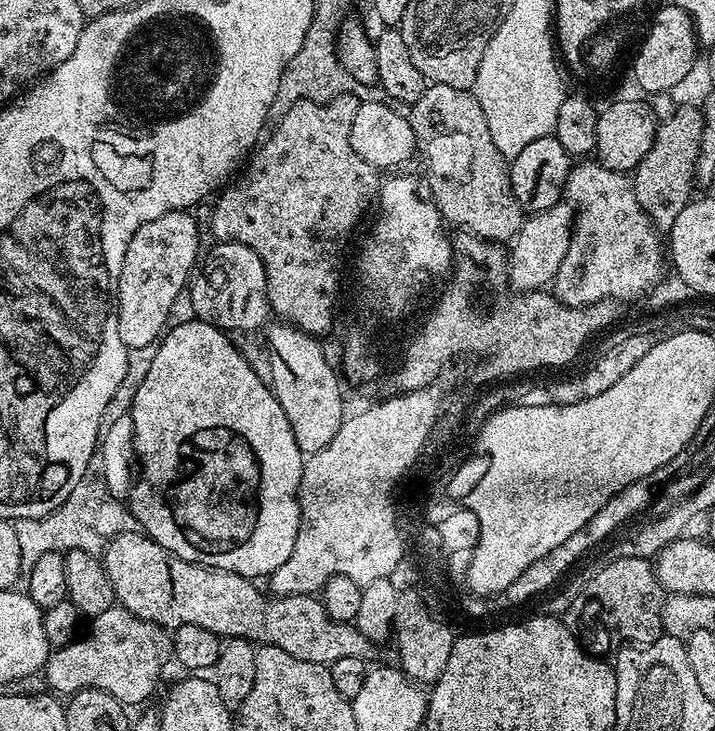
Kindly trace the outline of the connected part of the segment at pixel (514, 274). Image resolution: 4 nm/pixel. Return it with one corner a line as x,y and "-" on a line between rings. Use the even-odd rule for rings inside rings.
568,202
556,204
545,212
529,215
510,241
512,252
510,248
506,256
507,283
520,294
551,285
556,278
558,266
562,266
562,258
566,258
566,250
572,241
573,227
574,208

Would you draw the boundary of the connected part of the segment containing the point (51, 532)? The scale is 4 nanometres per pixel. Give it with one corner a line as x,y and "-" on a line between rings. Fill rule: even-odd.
93,458
87,464
87,472
78,480
77,486
74,486
61,506
46,516
40,516
38,519
18,519
13,521
13,524
22,555
20,571
27,574
33,569
34,563
38,562
38,558
42,558
46,553
63,554
70,550
101,553
108,540
116,533
133,527
134,517
121,499
116,499
110,494
103,478
100,461

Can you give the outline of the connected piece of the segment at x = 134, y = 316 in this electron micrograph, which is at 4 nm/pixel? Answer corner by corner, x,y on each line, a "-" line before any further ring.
188,210
162,214
162,218
154,218
154,222
143,224
134,238
130,238
130,246
126,246
126,258
122,262
122,274
118,278
116,305
118,334
130,350
156,344
163,337
170,324
168,315
171,314
180,291
189,287
190,277
201,255
199,232
202,228
199,223
196,224
192,215

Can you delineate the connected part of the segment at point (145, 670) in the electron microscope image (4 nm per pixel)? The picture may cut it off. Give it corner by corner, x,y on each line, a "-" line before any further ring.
119,606
91,617
89,624
92,625
85,636
83,633
66,646
49,651
42,676
48,679
51,691
61,692
56,694
67,698
80,688
101,688
125,706
142,703
155,690
164,663
169,663
172,655
169,633
153,620
138,618

